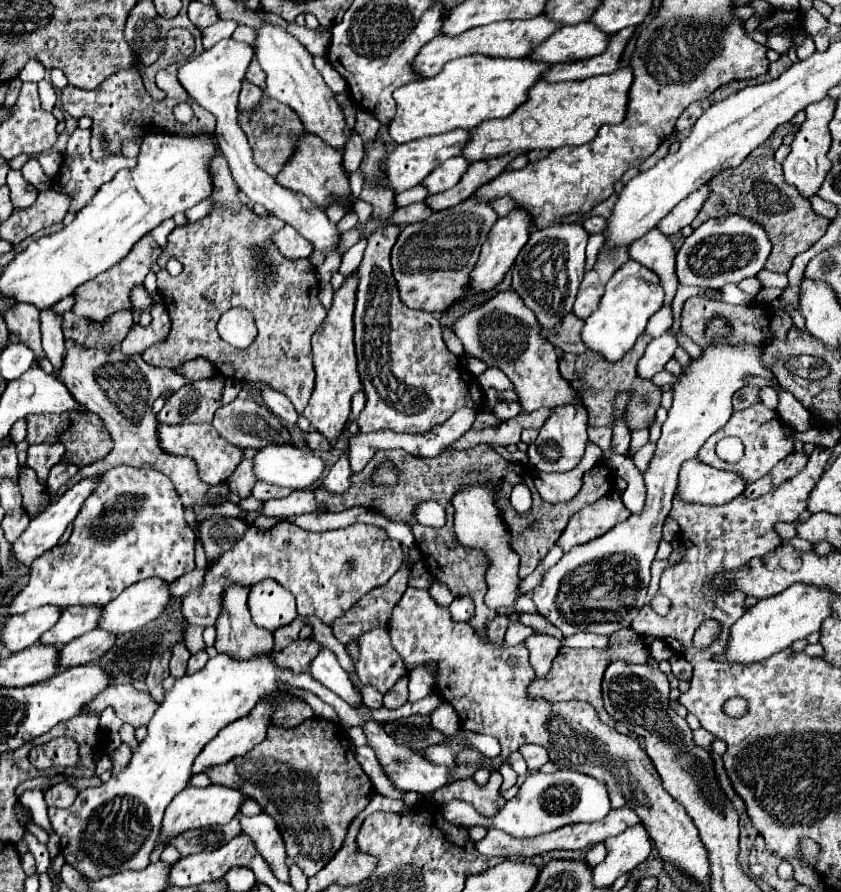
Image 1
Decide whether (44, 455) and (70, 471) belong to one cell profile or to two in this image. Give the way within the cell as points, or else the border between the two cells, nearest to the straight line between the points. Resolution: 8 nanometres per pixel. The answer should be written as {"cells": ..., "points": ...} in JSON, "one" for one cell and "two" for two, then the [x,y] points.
{"cells":"two","points":[[46,483],[50,469],[56,463],[58,463],[59,460],[61,460]]}

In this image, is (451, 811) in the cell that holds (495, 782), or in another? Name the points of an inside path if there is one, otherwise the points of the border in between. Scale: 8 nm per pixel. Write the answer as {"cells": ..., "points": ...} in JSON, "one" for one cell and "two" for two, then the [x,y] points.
{"cells":"two","points":[[442,805],[450,802],[452,797],[464,800],[472,804],[473,808],[488,821]]}

